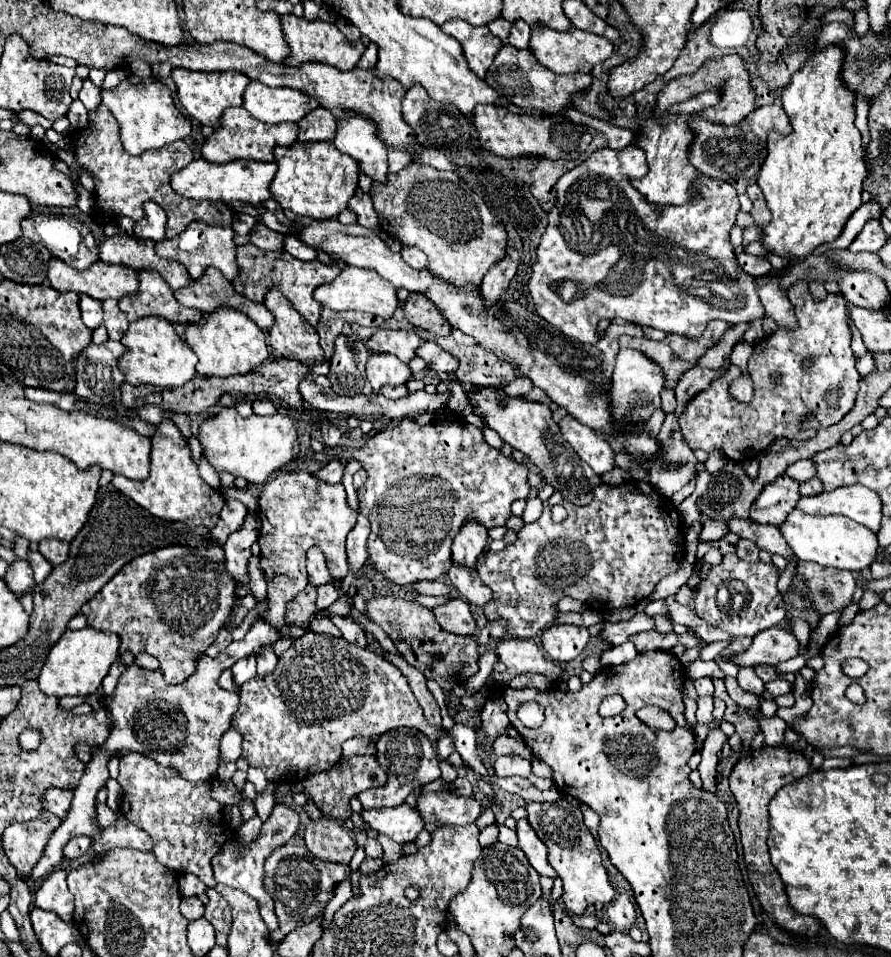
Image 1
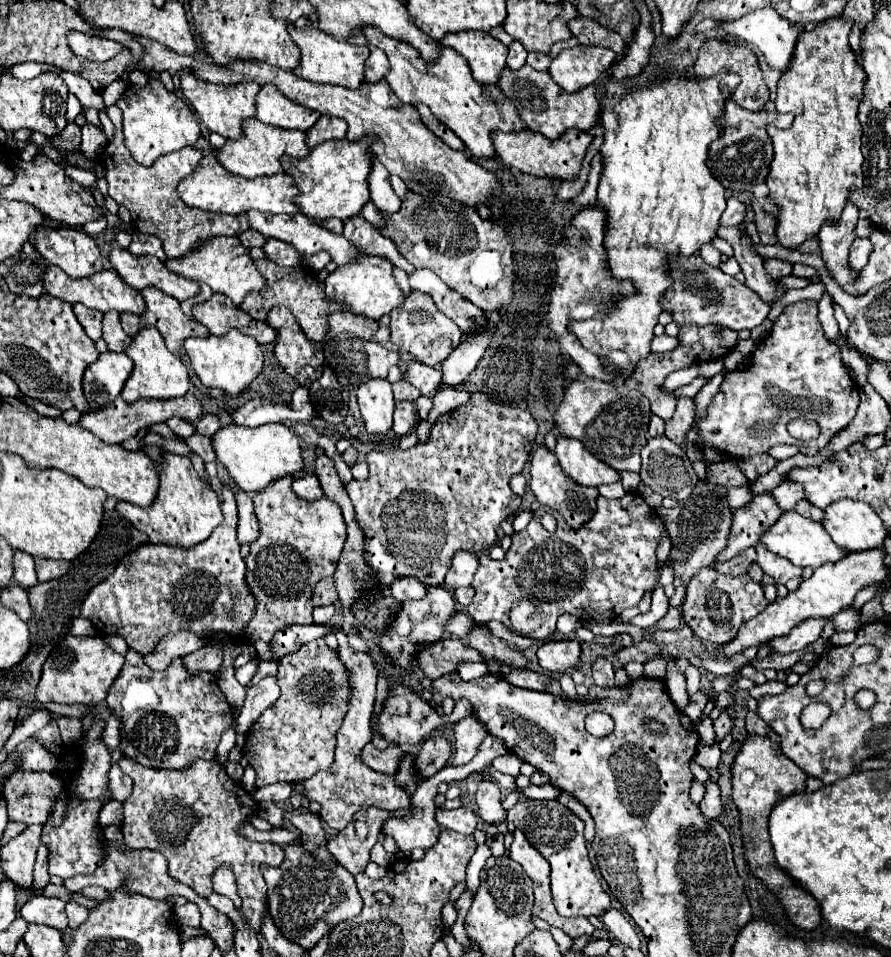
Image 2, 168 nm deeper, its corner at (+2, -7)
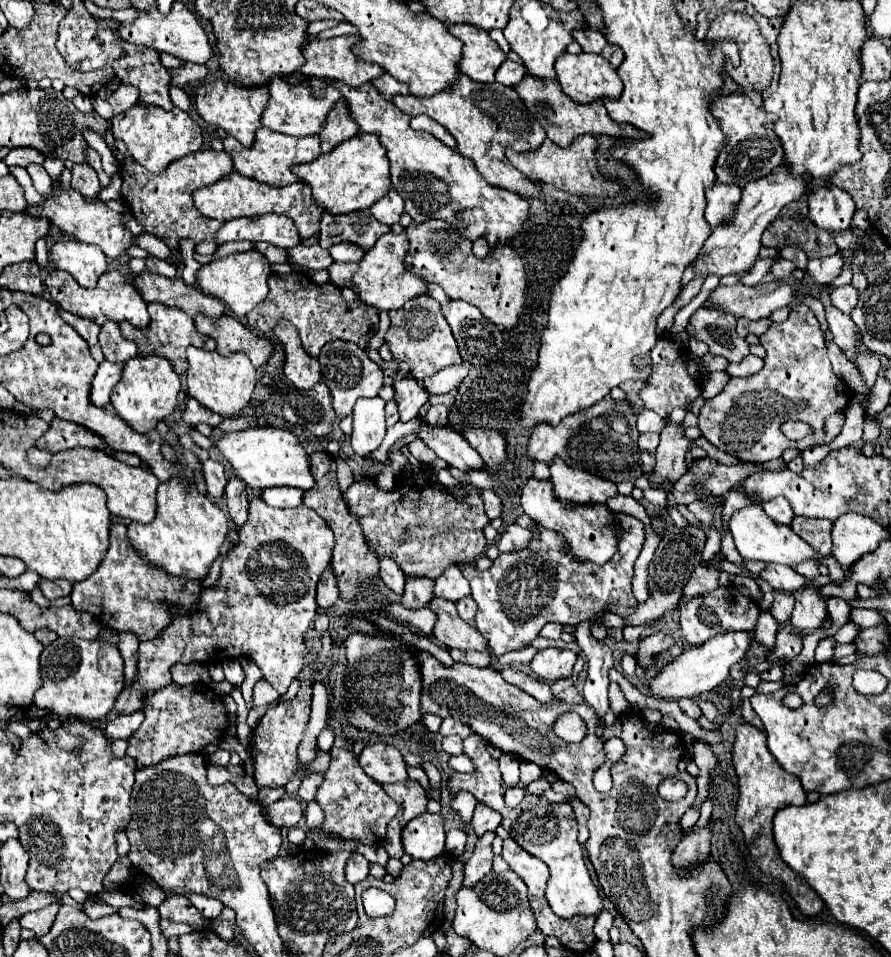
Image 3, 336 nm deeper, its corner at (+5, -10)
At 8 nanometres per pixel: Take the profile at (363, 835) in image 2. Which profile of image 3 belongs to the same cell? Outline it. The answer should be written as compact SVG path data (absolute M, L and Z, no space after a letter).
M354 853L352 859L348 861L348 867L346 867L346 879L348 879L352 885L364 881L364 879L368 877L368 865L370 865L370 863L368 863L362 855Z

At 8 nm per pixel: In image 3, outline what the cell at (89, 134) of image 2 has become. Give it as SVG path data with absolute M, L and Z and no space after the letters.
M80 163L72 167L72 189L80 191L86 197L86 201L98 199L98 191L100 191L98 175L88 163Z

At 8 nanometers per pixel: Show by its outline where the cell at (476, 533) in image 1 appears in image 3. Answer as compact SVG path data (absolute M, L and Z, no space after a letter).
M448 567L444 571L444 575L440 575L436 579L434 595L442 597L442 599L448 599L452 603L458 603L460 599L464 599L464 597L470 595L470 585L464 579L460 567Z

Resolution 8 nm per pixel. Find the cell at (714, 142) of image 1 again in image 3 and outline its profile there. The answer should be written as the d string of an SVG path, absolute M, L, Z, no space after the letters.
M736 91L732 95L716 97L710 103L710 113L718 119L722 133L726 135L726 143L718 153L714 173L722 183L732 183L744 187L744 183L752 179L760 179L768 175L774 167L778 167L784 159L784 149L778 135L768 127L768 117L762 107L756 107L748 95Z

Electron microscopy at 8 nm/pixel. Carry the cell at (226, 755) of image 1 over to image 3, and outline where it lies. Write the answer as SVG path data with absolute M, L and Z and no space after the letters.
M260 679L256 685L254 685L254 709L260 707L260 705L270 705L274 703L276 699L280 697L280 693L266 681L266 679Z

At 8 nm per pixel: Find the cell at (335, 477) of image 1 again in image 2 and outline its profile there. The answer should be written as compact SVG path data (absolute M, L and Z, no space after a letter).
M313 472L295 478L293 488L295 488L297 496L303 496L303 498L307 498L307 500L317 500L317 498L323 496L323 488L321 488L321 484L319 484L319 478L317 478Z

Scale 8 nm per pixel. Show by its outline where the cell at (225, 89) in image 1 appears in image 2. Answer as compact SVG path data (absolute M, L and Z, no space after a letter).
M181 74L181 90L183 90L183 96L195 108L195 112L199 114L201 122L211 132L217 132L223 138L239 138L241 120L251 118L255 114L255 94L261 90L261 86L255 82L225 86L225 84L213 84L213 82L197 80L191 74Z

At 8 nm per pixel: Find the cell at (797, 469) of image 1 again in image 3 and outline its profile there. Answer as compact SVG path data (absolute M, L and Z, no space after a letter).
M772 499L772 501L764 503L762 509L776 523L782 523L782 525L790 525L792 523L794 513L792 513L792 507L788 507L788 501L786 499Z

